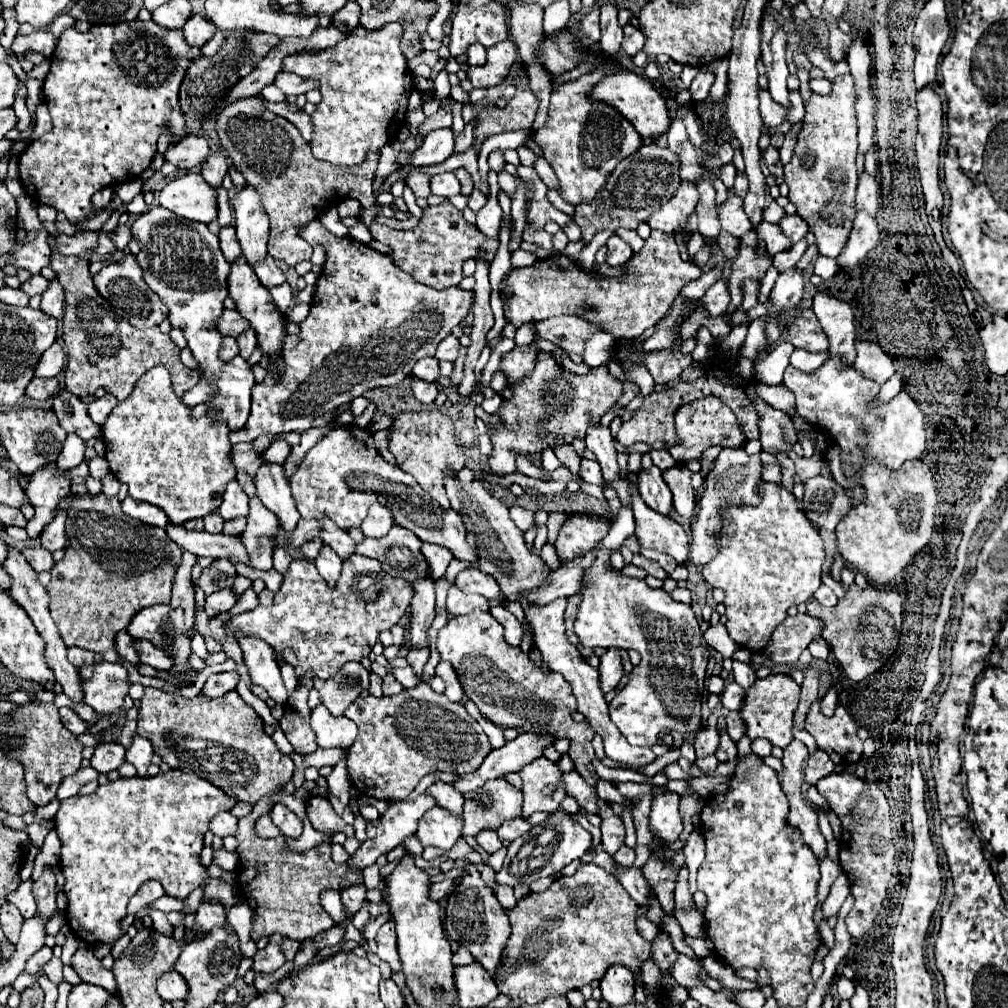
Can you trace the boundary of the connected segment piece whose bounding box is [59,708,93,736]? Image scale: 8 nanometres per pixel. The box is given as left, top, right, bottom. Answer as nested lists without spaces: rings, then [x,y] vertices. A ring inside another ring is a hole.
[[[61,708],[59,714],[61,714],[61,722],[63,722],[63,726],[65,726],[69,732],[73,732],[75,736],[79,736],[79,734],[87,734],[89,728],[93,726],[93,722],[85,722],[85,720],[81,720],[81,718],[79,718],[73,710],[69,710],[69,708]]]

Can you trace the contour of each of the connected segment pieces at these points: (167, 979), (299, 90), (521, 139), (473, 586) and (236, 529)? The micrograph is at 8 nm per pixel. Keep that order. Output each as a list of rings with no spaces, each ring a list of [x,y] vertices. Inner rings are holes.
[[[165,972],[157,980],[157,992],[165,1002],[185,998],[185,992],[187,992],[185,980],[181,980],[181,976],[177,976],[177,972]]]
[[[279,72],[275,78],[275,86],[287,96],[299,96],[309,90],[317,90],[317,80],[307,80],[291,72]]]
[[[516,131],[516,132],[503,132],[489,137],[481,146],[481,151],[478,156],[479,174],[487,180],[488,172],[490,170],[487,159],[489,154],[496,149],[505,151],[507,149],[516,150],[522,145],[526,144],[527,139],[530,137],[530,132]]]
[[[477,566],[465,568],[461,574],[457,574],[455,586],[463,592],[477,592],[491,602],[501,600],[501,590],[497,588],[497,582],[491,576],[483,574]]]
[[[237,517],[234,520],[226,521],[222,533],[230,536],[241,534],[246,527],[246,517]]]

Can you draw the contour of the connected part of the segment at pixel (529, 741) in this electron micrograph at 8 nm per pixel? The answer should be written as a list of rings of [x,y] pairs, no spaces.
[[[519,734],[515,740],[507,742],[503,748],[493,750],[483,760],[483,764],[477,772],[461,776],[455,782],[455,788],[465,794],[465,792],[473,792],[473,790],[481,788],[487,780],[499,778],[507,772],[519,772],[519,768],[523,768],[525,764],[539,758],[543,748],[549,744],[553,744],[553,740],[549,740],[549,736]]]

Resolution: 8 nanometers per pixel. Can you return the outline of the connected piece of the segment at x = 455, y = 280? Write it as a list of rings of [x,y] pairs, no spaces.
[[[443,202],[439,206],[427,206],[423,210],[419,224],[413,230],[403,232],[373,220],[369,232],[373,240],[379,240],[391,248],[391,258],[393,264],[397,264],[397,268],[409,272],[417,282],[433,286],[437,290],[443,290],[447,286],[457,286],[463,280],[461,268],[465,260],[481,258],[491,264],[499,250],[499,238],[489,238],[481,234],[473,224],[469,224],[461,216],[461,210],[457,210],[449,202]]]

